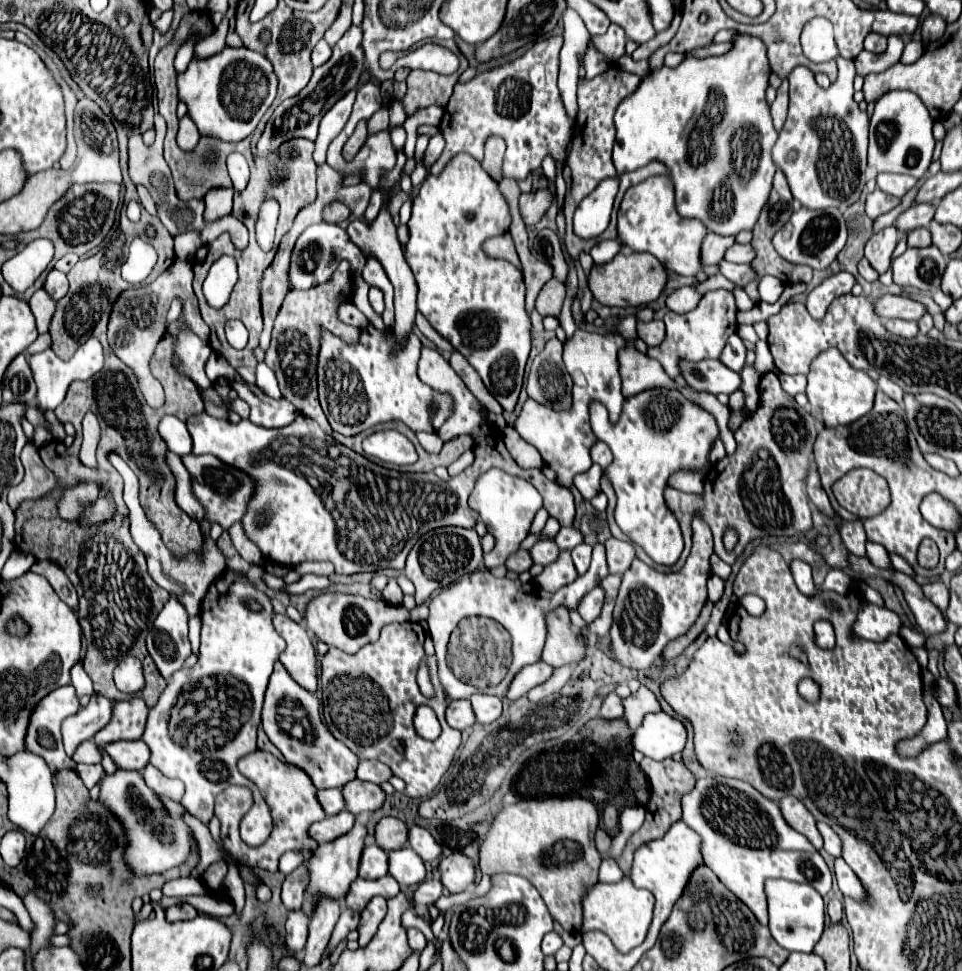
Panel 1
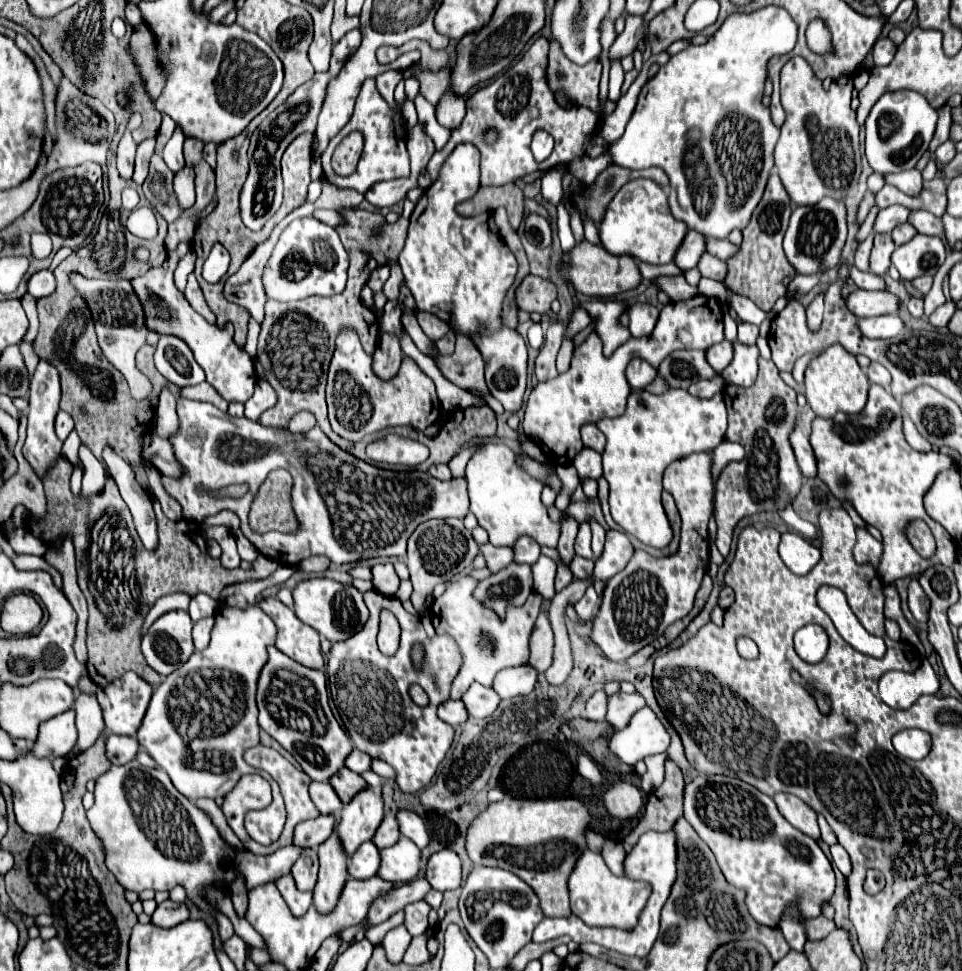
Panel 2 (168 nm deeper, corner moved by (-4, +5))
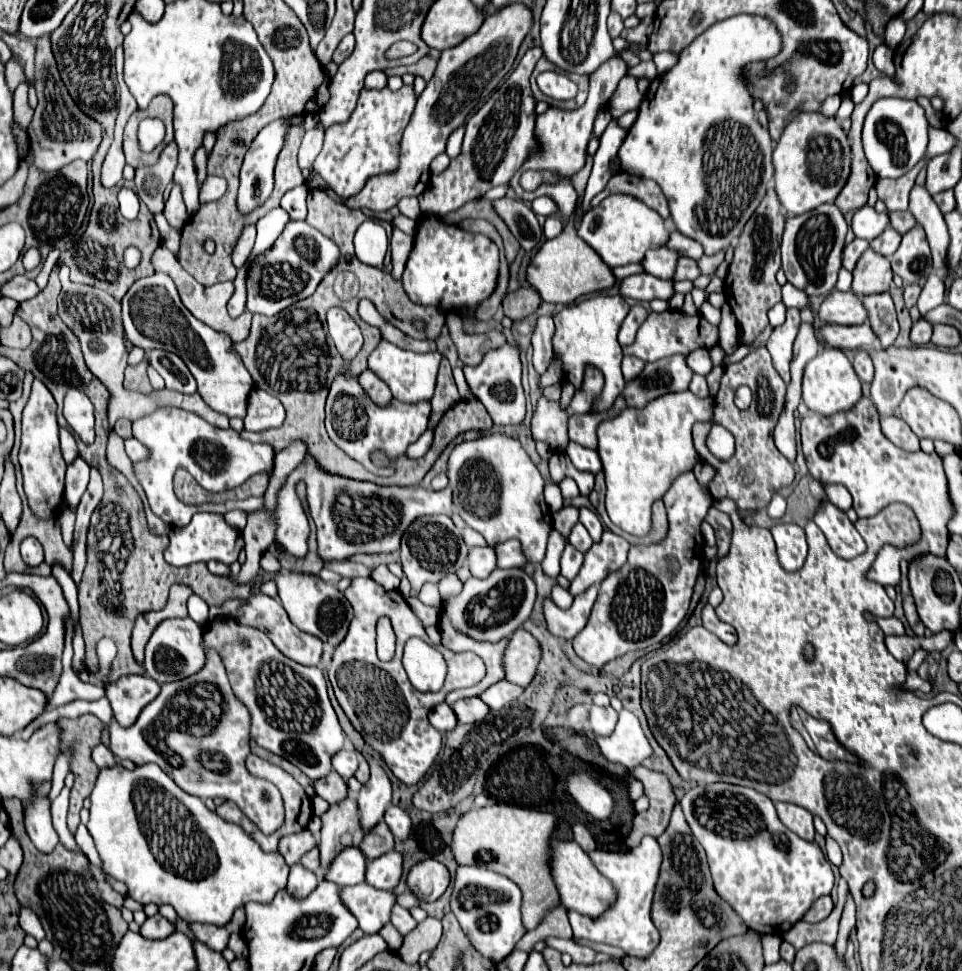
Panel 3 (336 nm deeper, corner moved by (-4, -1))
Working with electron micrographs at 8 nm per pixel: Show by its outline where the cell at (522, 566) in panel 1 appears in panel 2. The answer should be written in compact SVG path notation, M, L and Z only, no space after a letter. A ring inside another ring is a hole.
M493 544L479 546L479 552L483 554L489 572L499 572L507 564L511 564L511 548L495 548Z

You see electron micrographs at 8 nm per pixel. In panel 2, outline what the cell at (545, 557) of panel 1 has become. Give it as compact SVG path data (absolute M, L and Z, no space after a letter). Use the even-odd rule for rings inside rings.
M521 536L513 544L513 562L533 566L537 558L539 558L539 544L535 544L535 540L531 540L529 536Z

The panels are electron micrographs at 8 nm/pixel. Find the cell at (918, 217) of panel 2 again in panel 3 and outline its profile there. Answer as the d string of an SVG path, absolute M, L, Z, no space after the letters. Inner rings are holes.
M905 210L905 212L891 212L889 218L891 218L891 228L895 228L901 234L911 230L911 226L917 226L917 222L915 222L915 218L913 218L913 214L909 210Z

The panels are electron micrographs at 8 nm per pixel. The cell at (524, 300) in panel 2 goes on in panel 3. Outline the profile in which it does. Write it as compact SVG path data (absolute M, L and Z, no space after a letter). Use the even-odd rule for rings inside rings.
M521 286L517 292L507 294L507 298L503 300L503 310L505 316L509 316L511 320L523 320L525 316L533 314L541 304L539 292L531 290L531 286Z

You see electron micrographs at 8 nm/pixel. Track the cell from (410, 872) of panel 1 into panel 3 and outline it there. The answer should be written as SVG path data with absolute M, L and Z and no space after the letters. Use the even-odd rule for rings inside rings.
M391 850L367 866L367 884L381 888L381 890L393 890L403 876L403 854L397 850Z

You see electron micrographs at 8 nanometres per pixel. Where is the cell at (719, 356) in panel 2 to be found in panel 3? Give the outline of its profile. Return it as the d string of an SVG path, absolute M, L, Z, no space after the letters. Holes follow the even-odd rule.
M699 348L695 352L691 352L687 356L687 364L701 376L707 376L711 370L713 370L713 362L711 362L711 356L709 356L709 350L705 348Z

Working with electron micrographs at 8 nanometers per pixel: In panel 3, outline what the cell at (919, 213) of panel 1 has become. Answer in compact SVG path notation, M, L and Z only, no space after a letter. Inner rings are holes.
M863 206L861 210L855 210L855 216L851 220L851 228L855 236L865 238L865 240L875 240L877 236L883 234L883 230L889 226L887 222L887 212L879 214L871 206Z

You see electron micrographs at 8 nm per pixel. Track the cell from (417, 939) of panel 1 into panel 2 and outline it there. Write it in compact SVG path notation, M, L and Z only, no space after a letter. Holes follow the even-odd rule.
M419 900L419 902L411 902L411 904L407 904L405 908L403 908L403 912L405 912L405 928L409 930L409 934L411 936L419 936L419 934L423 934L425 930L427 930L427 914L429 914L429 904L425 904L423 900Z

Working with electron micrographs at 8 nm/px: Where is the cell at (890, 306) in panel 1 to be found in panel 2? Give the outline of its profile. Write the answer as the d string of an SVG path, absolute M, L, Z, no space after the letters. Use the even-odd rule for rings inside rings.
M853 290L845 298L845 302L847 302L847 308L857 318L867 318L867 316L881 316L881 314L897 314L901 300L891 292Z

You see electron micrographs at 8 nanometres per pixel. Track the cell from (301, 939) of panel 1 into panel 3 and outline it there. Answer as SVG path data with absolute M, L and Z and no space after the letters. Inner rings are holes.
M295 864L289 872L289 884L287 884L287 892L293 898L307 898L307 894L311 894L311 890L315 890L317 886L317 876L309 870L305 870L301 864Z

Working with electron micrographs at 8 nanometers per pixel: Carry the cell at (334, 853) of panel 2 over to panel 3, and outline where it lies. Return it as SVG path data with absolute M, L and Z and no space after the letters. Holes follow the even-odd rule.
M349 796L339 804L333 804L323 816L323 828L321 828L321 872L319 878L323 880L331 862L335 860L335 854L339 854L347 846L359 846L363 840L363 830L359 826L359 812L355 798Z

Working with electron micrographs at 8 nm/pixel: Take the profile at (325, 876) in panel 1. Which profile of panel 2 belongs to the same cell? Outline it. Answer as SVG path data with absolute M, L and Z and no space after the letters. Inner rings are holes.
M363 788L347 806L339 824L339 836L347 856L363 842L371 840L383 820L383 796L371 788Z

